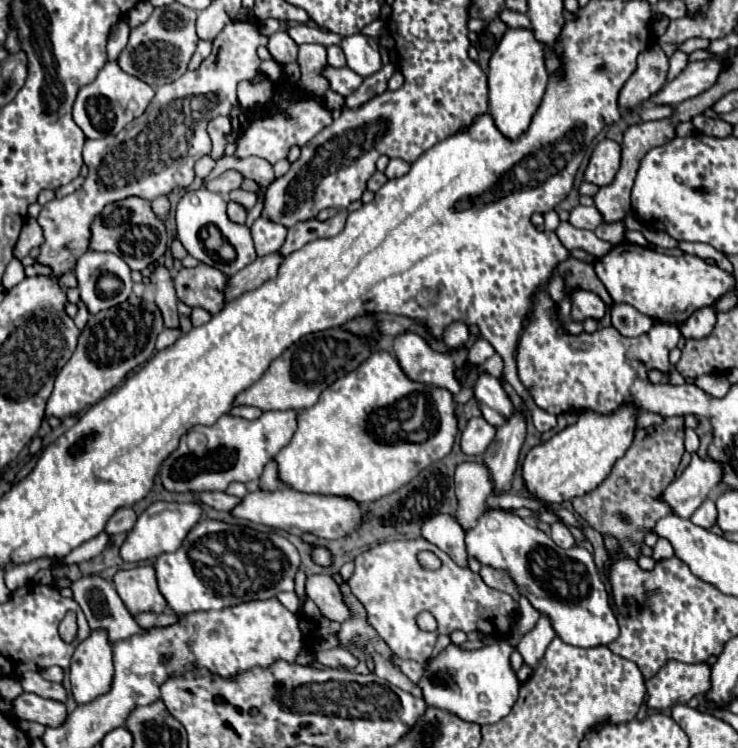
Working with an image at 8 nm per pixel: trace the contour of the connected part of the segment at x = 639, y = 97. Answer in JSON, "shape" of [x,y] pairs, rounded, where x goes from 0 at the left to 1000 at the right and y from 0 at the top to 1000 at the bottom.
{"shape":[[[885,57],[863,76],[863,92],[850,106],[839,124],[839,140],[847,146],[855,146],[866,140],[871,132],[877,135],[885,124],[890,124],[904,111],[904,74],[901,68]]]}

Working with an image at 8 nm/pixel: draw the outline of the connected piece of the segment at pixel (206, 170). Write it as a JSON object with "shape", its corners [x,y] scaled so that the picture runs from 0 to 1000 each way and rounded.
{"shape":[[[278,207],[278,213],[270,213],[270,215],[264,218],[264,234],[272,237],[272,239],[278,239],[278,237],[286,231],[289,223],[291,223],[291,215],[289,215],[283,207]]]}

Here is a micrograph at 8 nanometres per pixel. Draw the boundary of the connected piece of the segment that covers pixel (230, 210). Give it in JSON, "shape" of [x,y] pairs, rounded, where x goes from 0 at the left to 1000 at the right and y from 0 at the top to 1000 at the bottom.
{"shape":[[[308,269],[308,287],[318,298],[332,298],[335,293],[335,279],[318,269]]]}

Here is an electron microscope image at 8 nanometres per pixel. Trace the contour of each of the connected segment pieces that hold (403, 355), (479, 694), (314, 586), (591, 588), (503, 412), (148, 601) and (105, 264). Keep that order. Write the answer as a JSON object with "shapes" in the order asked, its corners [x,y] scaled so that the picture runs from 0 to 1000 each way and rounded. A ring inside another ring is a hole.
{"shapes":[[[[546,445],[533,453],[533,472],[557,509],[603,517],[611,525],[622,525],[625,520],[619,507],[614,507],[614,491],[625,483],[630,485],[633,469],[633,464],[625,464],[617,475],[592,472],[562,445]]],[[[687,857],[657,862],[654,868],[630,870],[617,860],[608,860],[589,881],[579,881],[573,902],[562,913],[579,943],[614,951],[627,964],[649,969],[679,964],[695,945],[703,929],[703,908],[692,892],[690,876],[695,865]]],[[[424,769],[416,774],[416,798],[421,798],[430,811],[435,814],[435,822],[467,833],[476,825],[476,814],[470,811],[465,793],[459,787],[459,779],[449,774],[446,769]]],[[[671,678],[654,686],[641,710],[633,710],[630,729],[633,739],[652,755],[690,766],[703,795],[714,798],[733,822],[747,828],[747,836],[763,860],[809,865],[809,860],[828,860],[839,852],[839,836],[825,793],[804,753],[804,742],[793,731],[776,729],[774,734],[760,734],[733,707]]],[[[649,499],[641,512],[641,525],[654,557],[668,571],[676,571],[679,566],[684,566],[684,557],[690,557],[690,549],[695,549],[695,539],[687,531],[676,507],[671,507],[663,499]]],[[[186,755],[172,763],[159,763],[153,779],[178,822],[194,817],[221,820],[226,814],[224,801],[218,801],[218,793],[213,787],[210,763],[205,755]]],[[[118,336],[115,341],[110,341],[110,346],[104,349],[102,357],[102,368],[107,376],[107,392],[112,405],[118,408],[121,418],[131,418],[137,413],[148,413],[156,410],[161,405],[167,405],[175,394],[178,394],[178,360],[175,354],[153,338],[134,338],[134,336]],[[137,376],[142,376],[142,389],[137,386]]]]}

